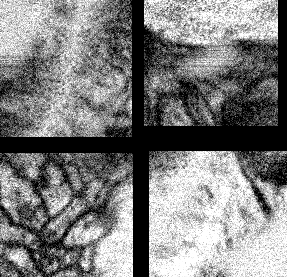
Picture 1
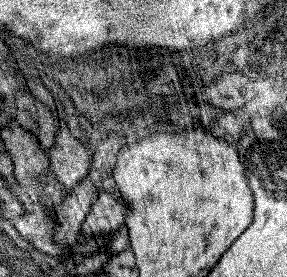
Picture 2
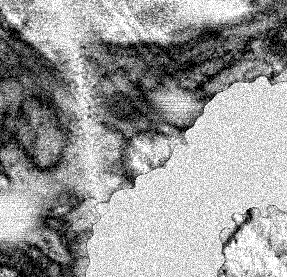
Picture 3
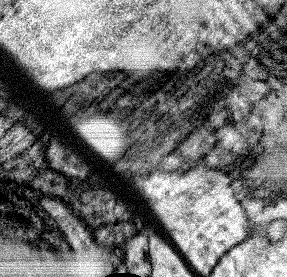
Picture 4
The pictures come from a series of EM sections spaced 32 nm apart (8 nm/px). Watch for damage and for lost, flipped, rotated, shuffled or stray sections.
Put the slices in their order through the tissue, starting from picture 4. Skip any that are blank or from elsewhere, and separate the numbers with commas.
4, 1, 3, 2

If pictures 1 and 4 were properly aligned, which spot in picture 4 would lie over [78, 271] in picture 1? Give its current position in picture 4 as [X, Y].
[128, 227]

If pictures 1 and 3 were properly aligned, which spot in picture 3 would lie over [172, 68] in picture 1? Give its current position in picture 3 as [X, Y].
[48, 82]

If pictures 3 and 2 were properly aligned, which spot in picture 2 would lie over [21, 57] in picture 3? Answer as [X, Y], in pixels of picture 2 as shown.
[15, 56]

